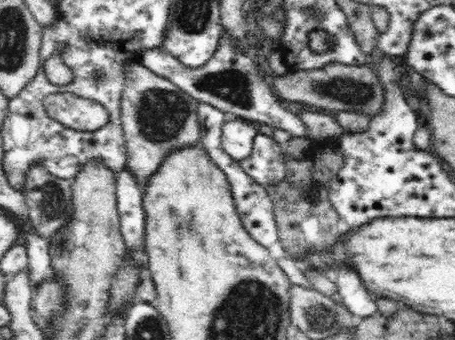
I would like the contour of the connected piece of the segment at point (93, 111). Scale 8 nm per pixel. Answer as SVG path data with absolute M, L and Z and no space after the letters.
M48 93L40 97L40 101L48 117L65 128L93 132L108 122L107 111L102 105L70 93Z

